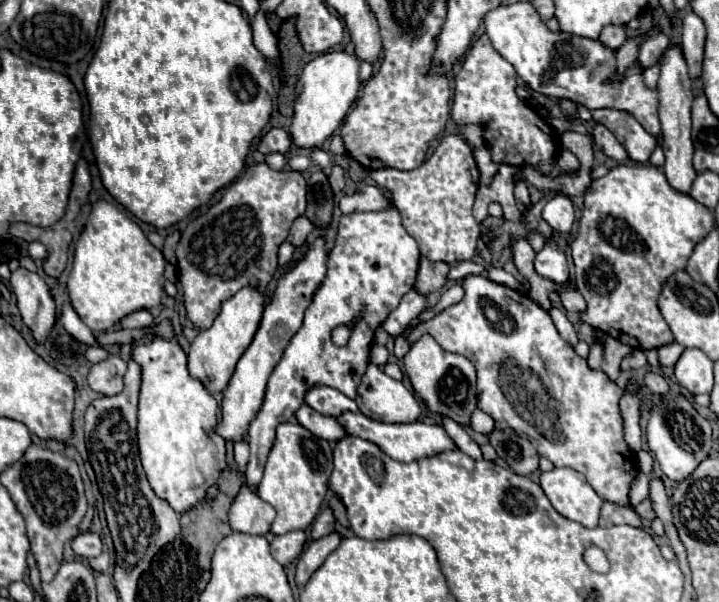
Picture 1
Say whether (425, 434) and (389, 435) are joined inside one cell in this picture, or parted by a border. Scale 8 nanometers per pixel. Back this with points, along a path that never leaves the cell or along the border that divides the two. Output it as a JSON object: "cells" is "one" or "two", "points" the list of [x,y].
{"cells":"one","points":[[411,429]]}

